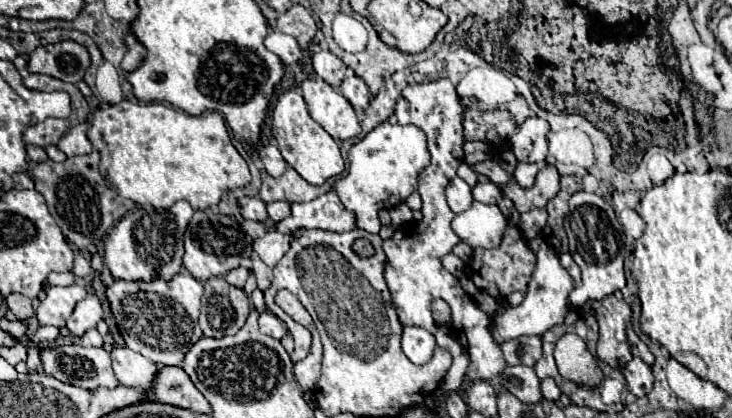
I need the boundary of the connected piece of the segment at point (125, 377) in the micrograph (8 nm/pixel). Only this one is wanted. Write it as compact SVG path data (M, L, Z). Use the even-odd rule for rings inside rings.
M113 348L113 370L117 380L127 388L137 388L141 392L151 392L155 384L155 376L159 372L157 364L153 364L149 358L141 356L139 352L123 348Z

